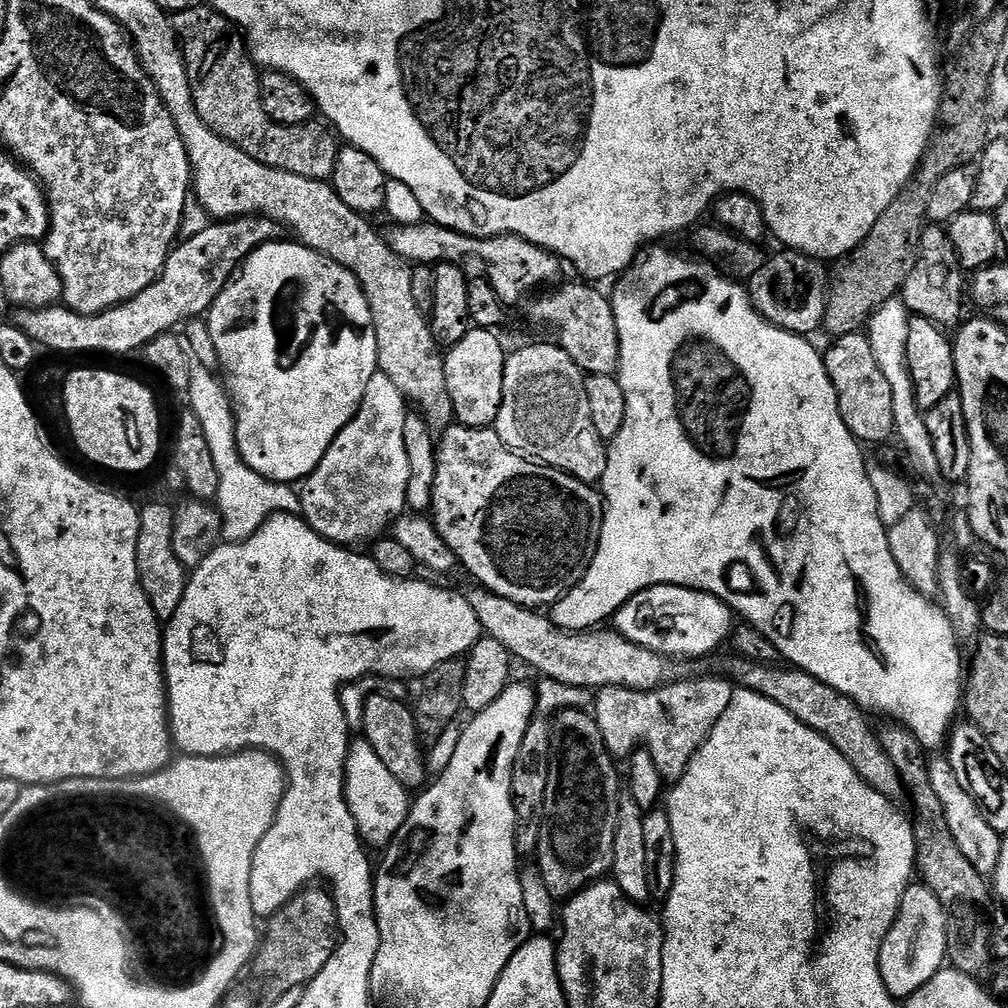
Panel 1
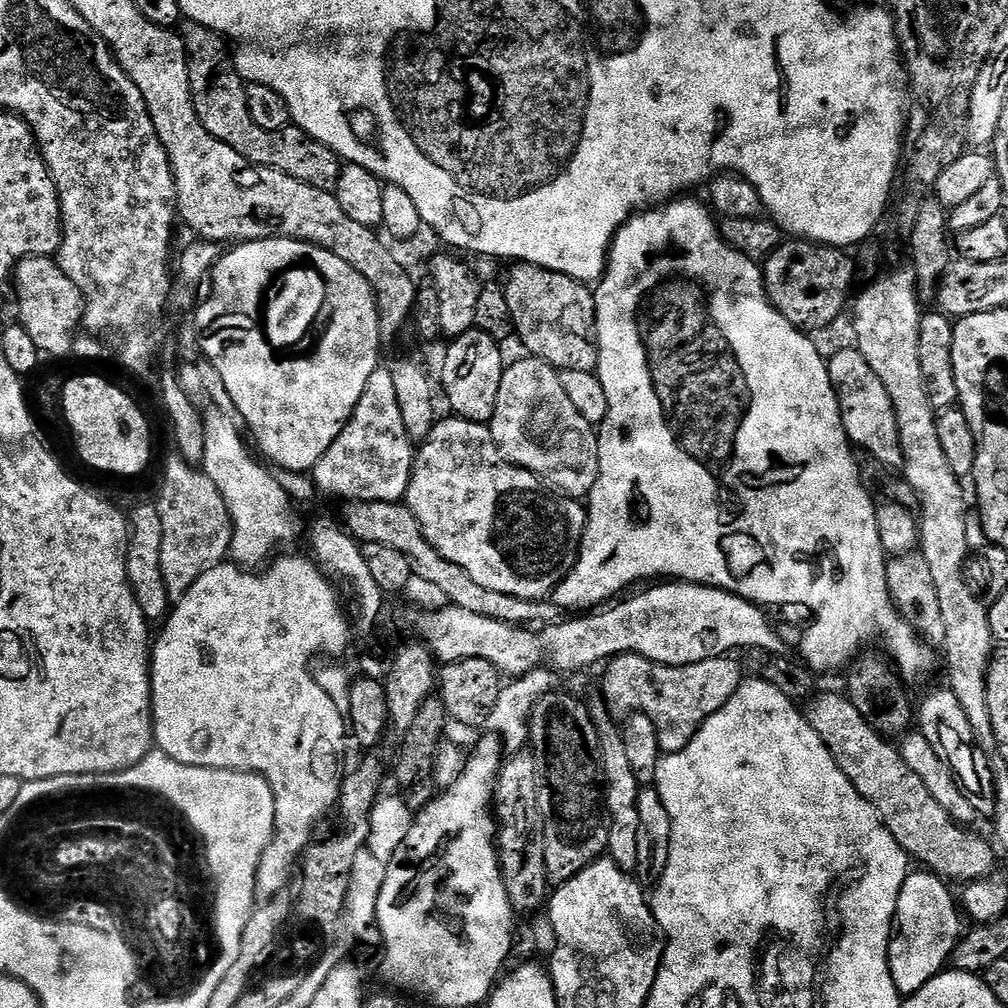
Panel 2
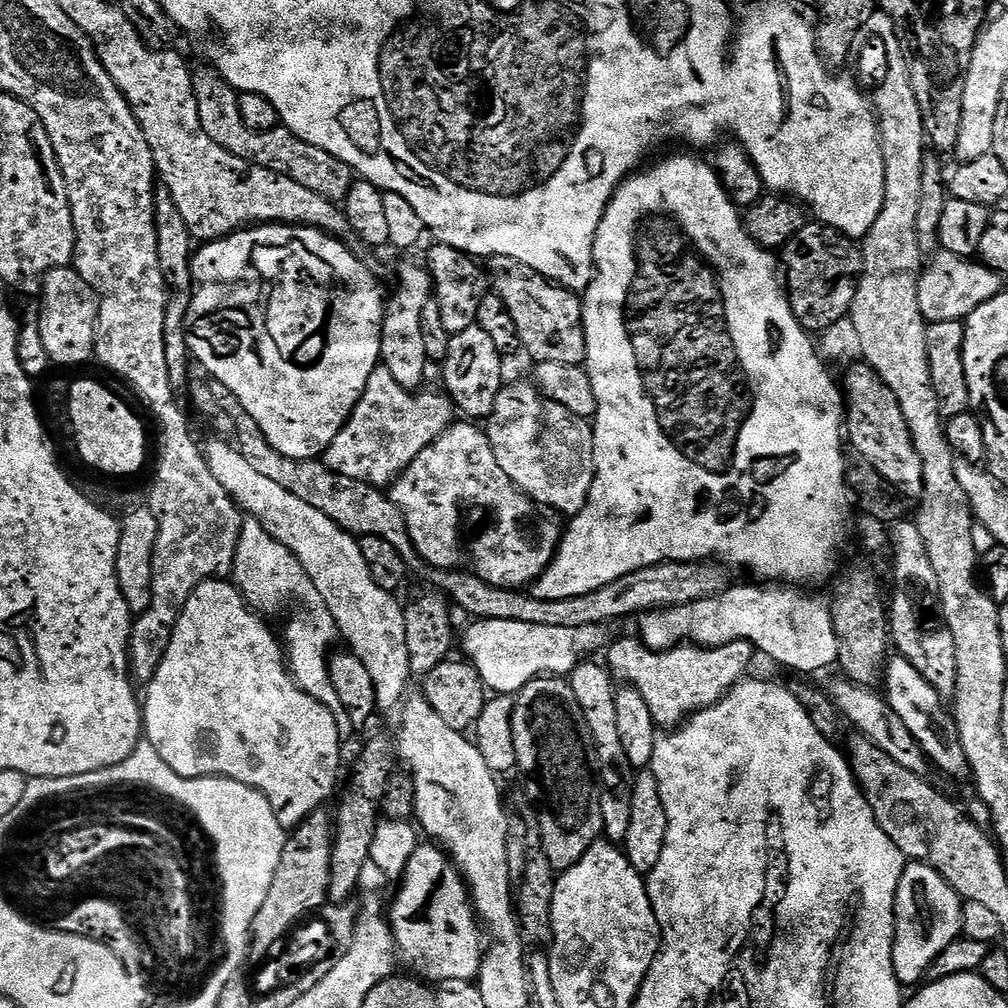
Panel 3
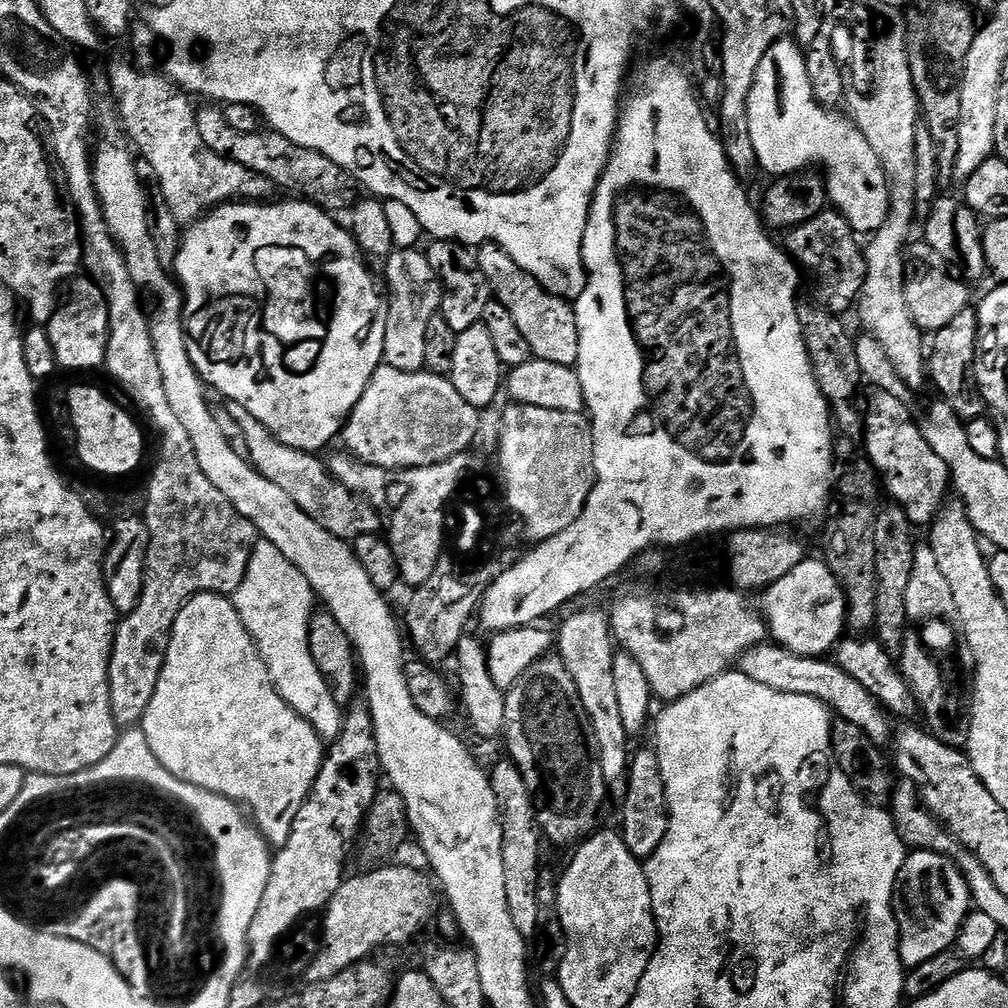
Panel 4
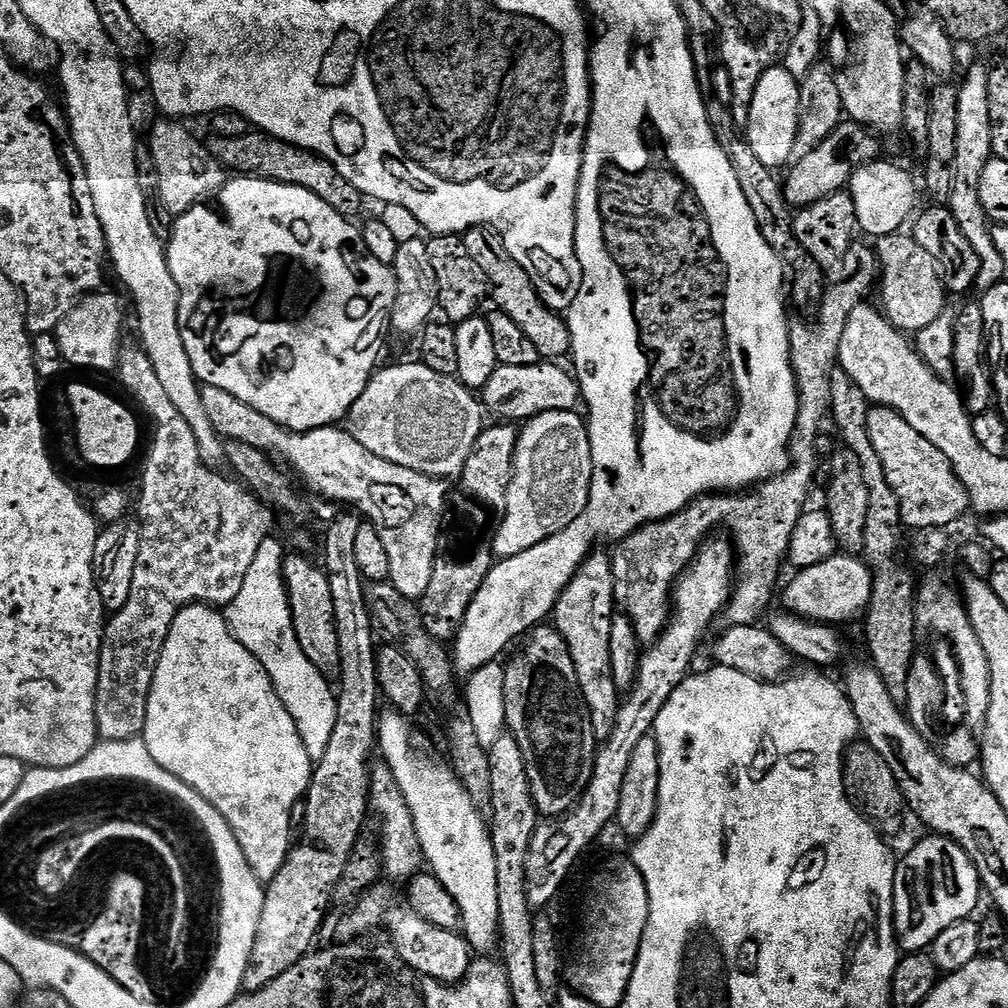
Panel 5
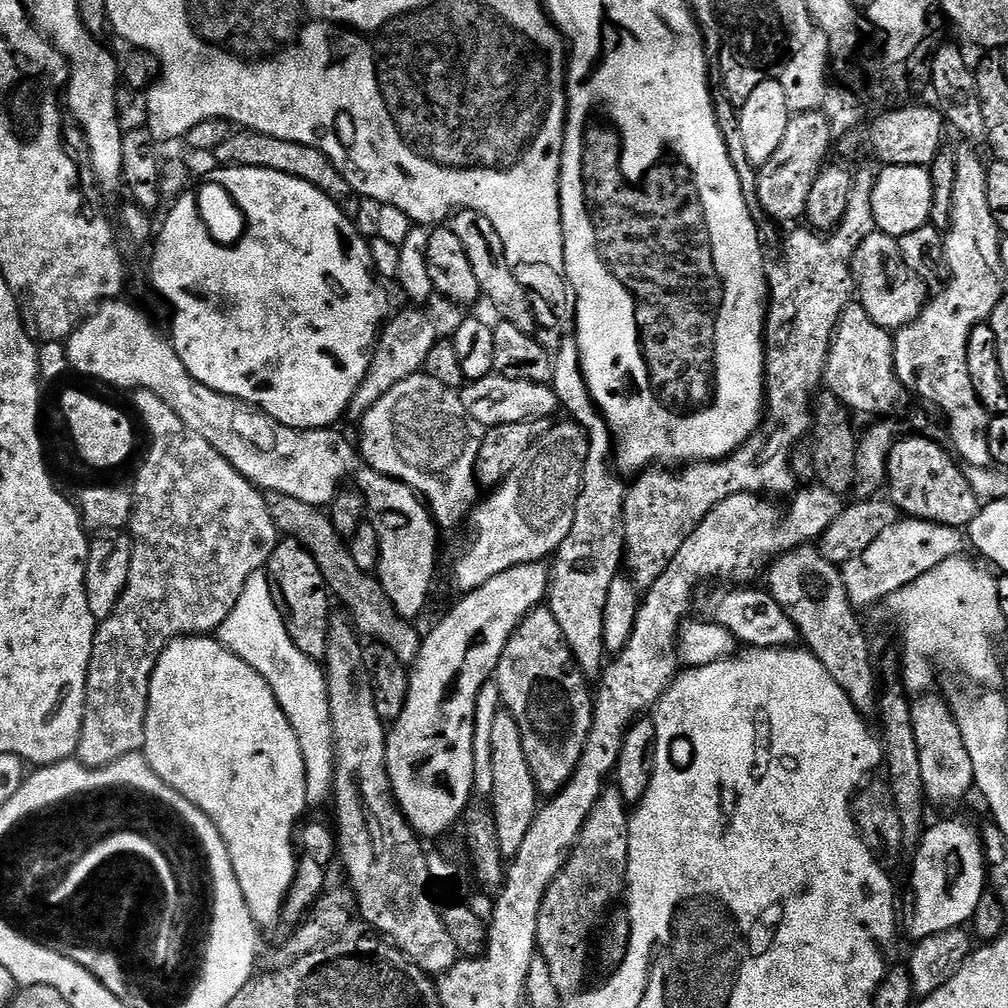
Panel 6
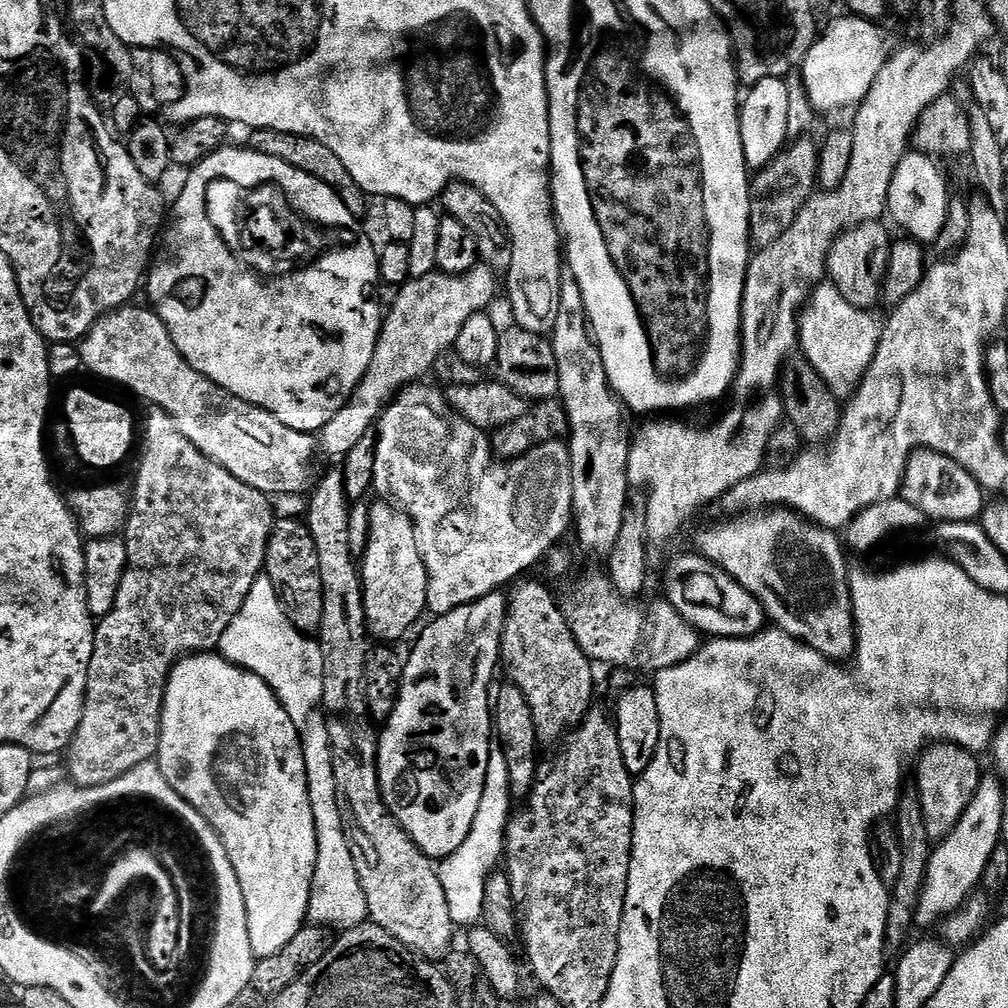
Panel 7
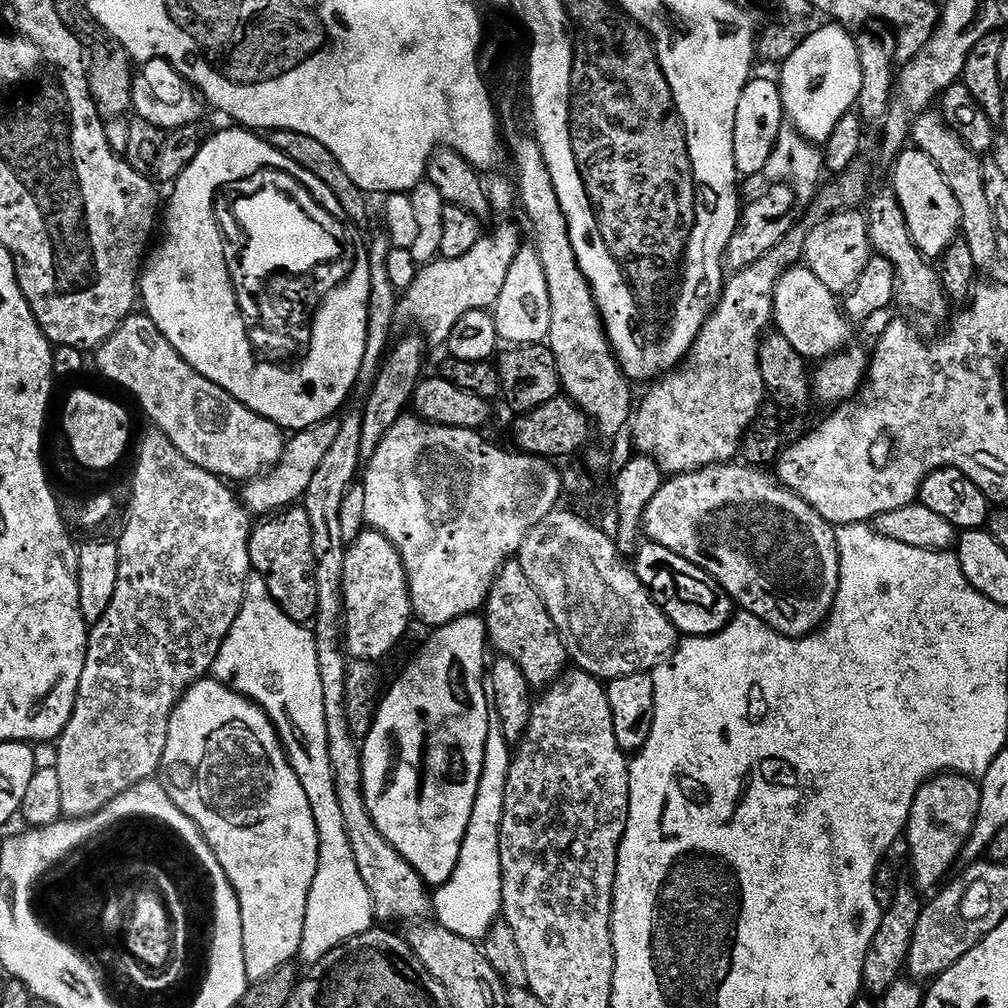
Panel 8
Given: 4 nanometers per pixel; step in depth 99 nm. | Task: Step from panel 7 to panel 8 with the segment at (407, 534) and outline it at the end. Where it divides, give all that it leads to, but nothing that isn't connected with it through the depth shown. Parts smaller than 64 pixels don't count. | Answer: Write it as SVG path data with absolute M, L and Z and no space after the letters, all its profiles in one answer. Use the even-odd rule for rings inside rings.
M365 530L348 545L344 563L344 631L356 643L357 653L368 658L388 656L396 644L388 636L400 640L414 624L412 594L408 588L408 572L400 552L380 530Z

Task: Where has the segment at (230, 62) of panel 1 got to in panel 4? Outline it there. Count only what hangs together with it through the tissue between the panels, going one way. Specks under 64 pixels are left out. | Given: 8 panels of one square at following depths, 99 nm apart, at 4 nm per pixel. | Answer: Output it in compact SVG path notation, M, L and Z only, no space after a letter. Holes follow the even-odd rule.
M201 107L197 111L198 134L202 134L202 142L210 151L218 154L218 158L238 162L238 166L246 166L246 170L254 170L258 175L271 180L277 189L285 188L288 191L285 193L309 200L311 204L317 204L329 214L340 214L336 212L344 211L347 213L361 199L362 192L358 181L346 169L338 166L338 162L326 158L326 154L313 148L299 148L280 132L272 132L268 136L243 136L230 126L230 122L226 122L223 107L208 107L212 108Z

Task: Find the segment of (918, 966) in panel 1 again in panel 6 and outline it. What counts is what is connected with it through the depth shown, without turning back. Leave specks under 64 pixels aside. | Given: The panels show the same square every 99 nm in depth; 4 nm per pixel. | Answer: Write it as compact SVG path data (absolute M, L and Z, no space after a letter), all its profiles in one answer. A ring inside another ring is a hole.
M944 820L927 829L924 839L914 853L916 861L912 864L912 901L902 908L902 924L908 927L913 941L925 940L939 932L967 925L978 906L978 898L986 891L986 861L984 845L979 831L976 832L968 824L960 820Z

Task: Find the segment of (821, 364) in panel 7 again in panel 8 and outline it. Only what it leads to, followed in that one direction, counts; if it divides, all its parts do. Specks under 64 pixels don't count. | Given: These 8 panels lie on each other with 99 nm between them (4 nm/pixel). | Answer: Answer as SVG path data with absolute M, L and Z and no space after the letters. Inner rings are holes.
M806 266L788 269L782 279L776 283L774 324L779 335L784 336L786 342L790 342L790 346L794 346L794 350L798 350L798 354L802 354L804 359L809 362L823 362L829 357L835 356L837 352L844 351L853 343L851 328L853 325L845 315L837 293L826 290L825 284Z

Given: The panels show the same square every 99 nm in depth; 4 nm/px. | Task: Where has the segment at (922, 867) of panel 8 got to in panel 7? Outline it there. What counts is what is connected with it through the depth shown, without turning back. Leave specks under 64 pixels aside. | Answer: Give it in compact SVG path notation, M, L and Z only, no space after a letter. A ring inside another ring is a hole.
M929 744L915 761L916 788L926 818L926 830L929 841L939 842L947 836L949 830L962 818L966 806L974 798L980 785L982 769L975 755L956 744Z

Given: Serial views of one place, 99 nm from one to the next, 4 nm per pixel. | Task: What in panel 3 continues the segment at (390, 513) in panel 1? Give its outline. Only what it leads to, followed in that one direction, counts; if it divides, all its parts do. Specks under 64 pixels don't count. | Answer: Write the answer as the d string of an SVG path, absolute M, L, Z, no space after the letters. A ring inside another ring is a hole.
M377 366L370 374L370 382L366 382L366 390L352 411L352 417L324 452L325 467L378 489L391 485L401 472L408 469L410 462L426 450L426 446L445 435L444 423L448 416L444 412L453 411L454 405L443 391L424 391L398 386L390 370Z

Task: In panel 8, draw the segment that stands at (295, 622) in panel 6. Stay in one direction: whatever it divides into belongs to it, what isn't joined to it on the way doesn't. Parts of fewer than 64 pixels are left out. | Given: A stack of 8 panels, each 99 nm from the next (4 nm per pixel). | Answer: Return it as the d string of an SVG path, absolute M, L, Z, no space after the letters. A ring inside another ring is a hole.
M293 506L257 523L253 527L250 540L253 569L267 579L268 592L274 598L276 605L291 620L303 625L315 621L318 610L313 538L314 530L310 526L310 514L302 506Z

